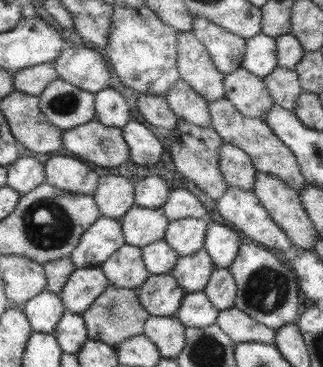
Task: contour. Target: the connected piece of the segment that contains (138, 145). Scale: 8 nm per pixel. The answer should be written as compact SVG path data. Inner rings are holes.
M132 118L122 128L122 131L130 146L132 162L149 166L149 164L157 164L161 160L163 144L145 124Z

